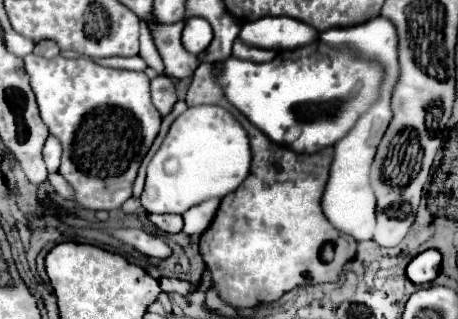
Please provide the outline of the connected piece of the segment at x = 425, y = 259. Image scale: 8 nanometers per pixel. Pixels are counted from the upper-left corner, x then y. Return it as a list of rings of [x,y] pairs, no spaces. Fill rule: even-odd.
[[[426,250],[408,264],[406,276],[414,284],[428,284],[438,276],[438,270],[440,270],[440,252]]]

